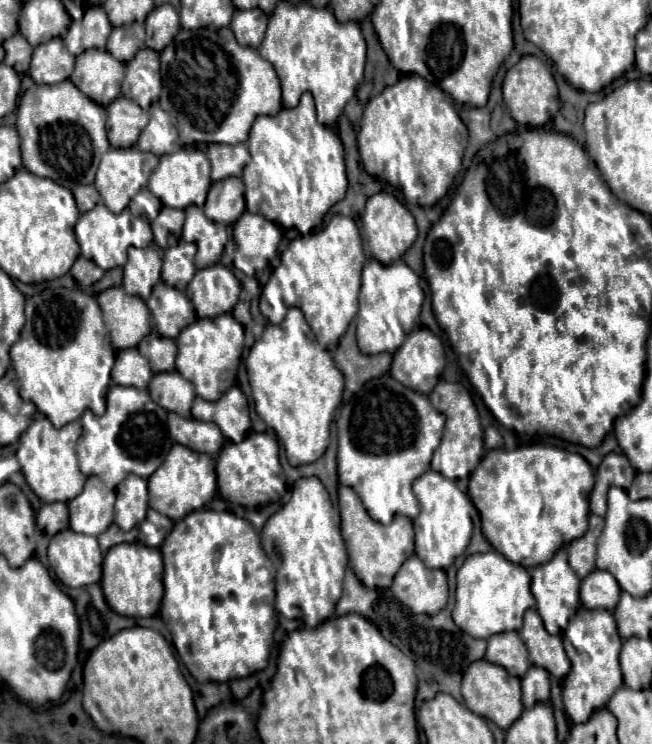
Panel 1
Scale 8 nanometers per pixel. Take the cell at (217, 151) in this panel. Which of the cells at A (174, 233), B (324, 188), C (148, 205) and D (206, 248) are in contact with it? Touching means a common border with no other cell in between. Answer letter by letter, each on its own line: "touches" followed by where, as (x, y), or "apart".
A: apart
B: touches (249, 158)
C: apart
D: apart

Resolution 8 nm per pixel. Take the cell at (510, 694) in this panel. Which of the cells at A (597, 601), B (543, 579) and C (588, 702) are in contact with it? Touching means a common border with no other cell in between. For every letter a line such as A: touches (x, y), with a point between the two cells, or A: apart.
A: apart
B: apart
C: apart

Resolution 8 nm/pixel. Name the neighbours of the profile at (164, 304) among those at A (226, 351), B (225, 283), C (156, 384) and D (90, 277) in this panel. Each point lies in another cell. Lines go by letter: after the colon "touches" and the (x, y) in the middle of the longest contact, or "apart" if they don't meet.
A: touches (185, 327)
B: touches (192, 304)
C: apart
D: apart

